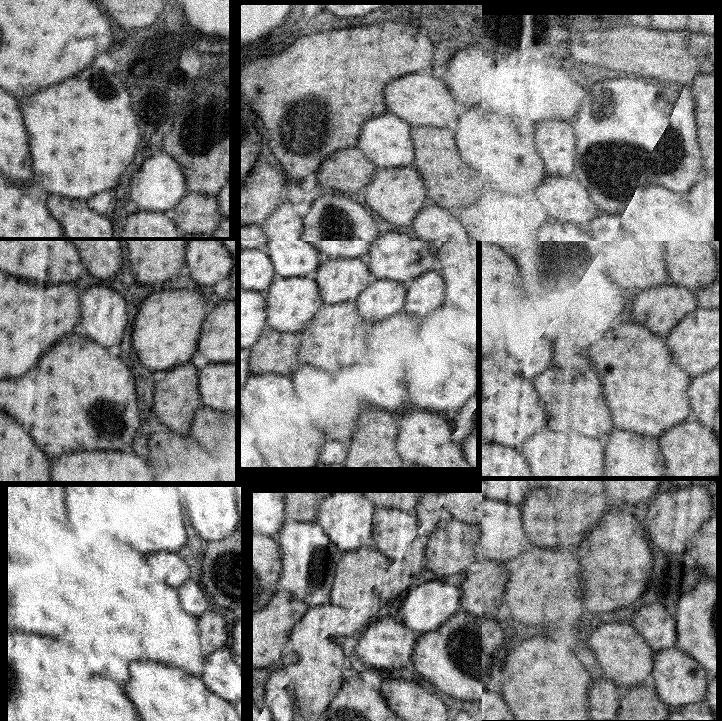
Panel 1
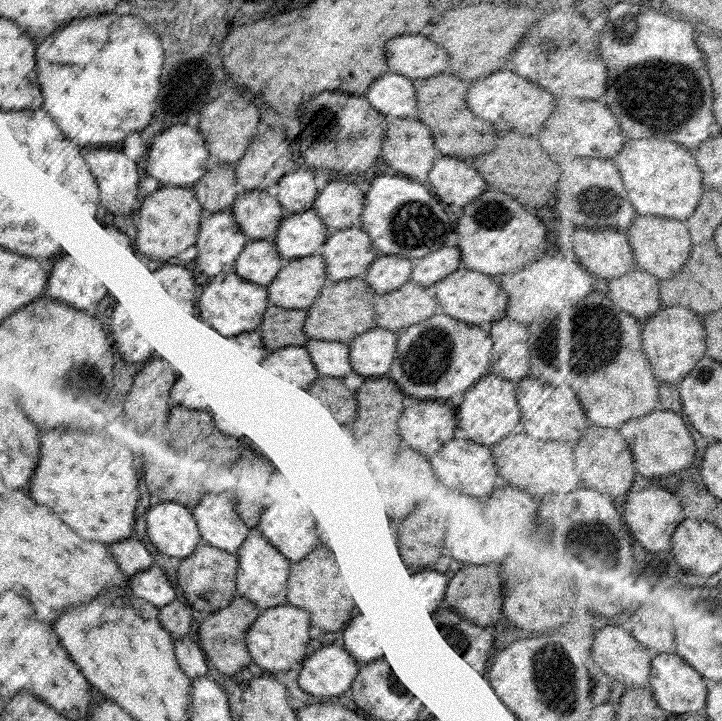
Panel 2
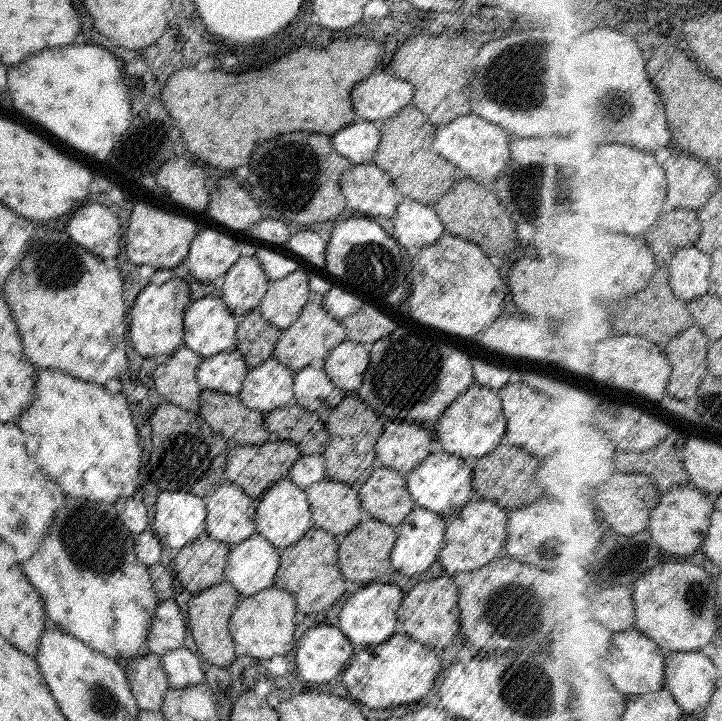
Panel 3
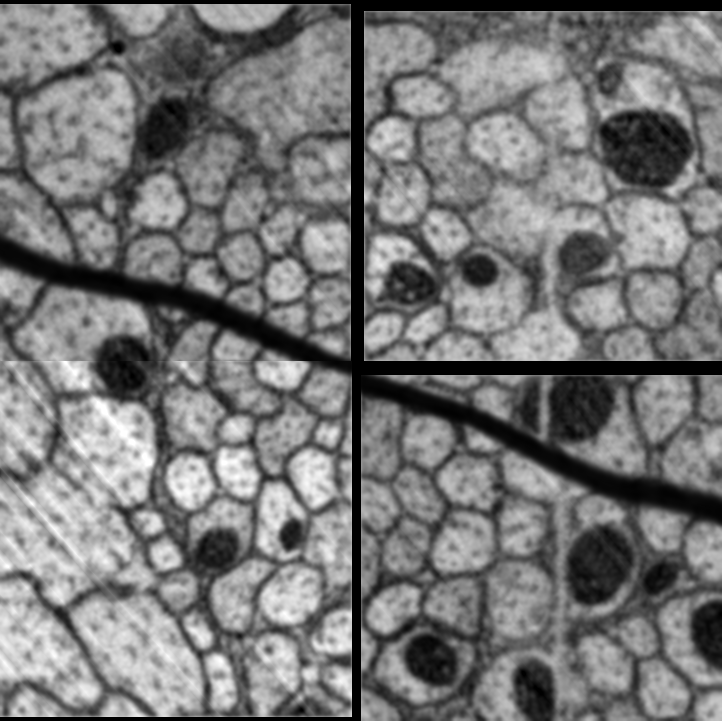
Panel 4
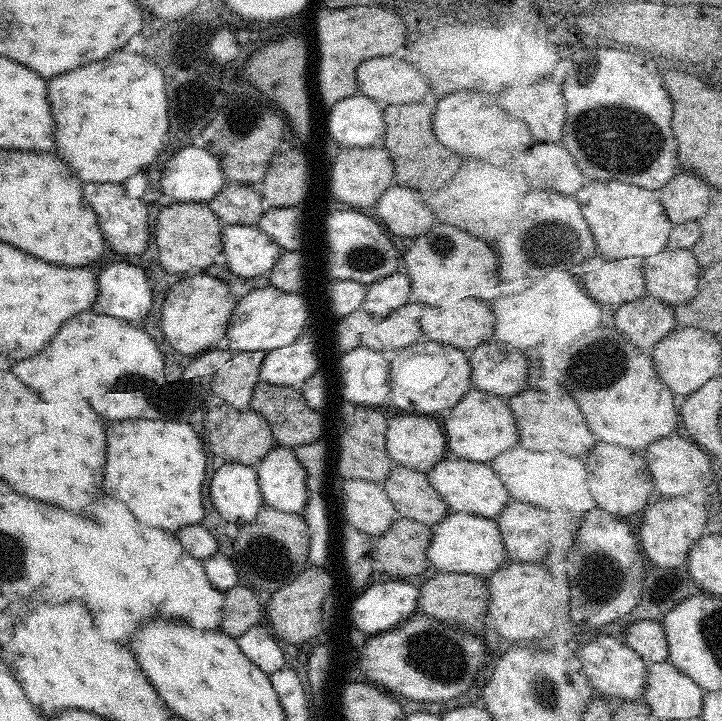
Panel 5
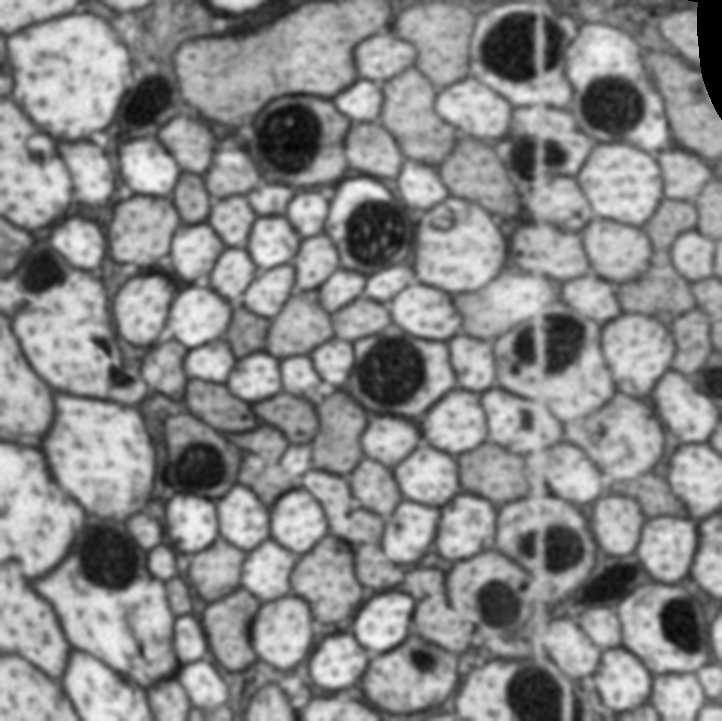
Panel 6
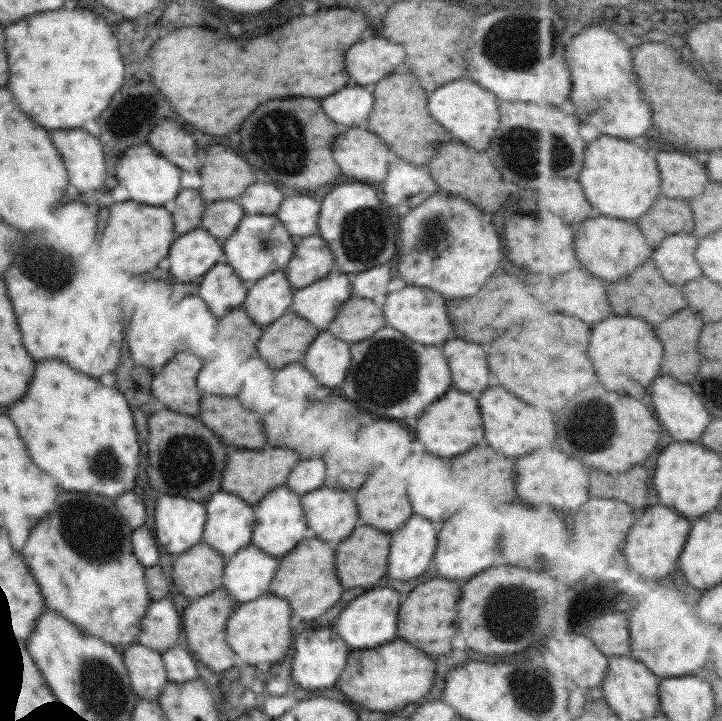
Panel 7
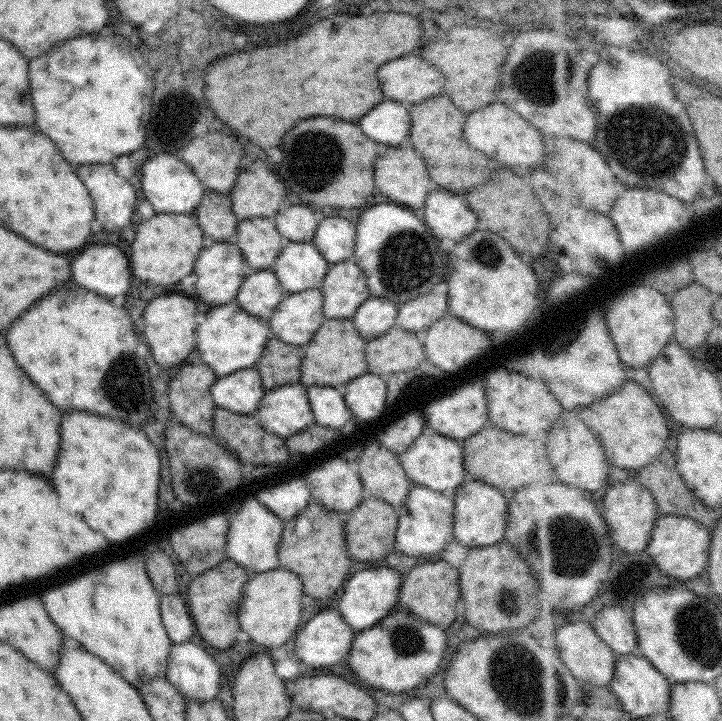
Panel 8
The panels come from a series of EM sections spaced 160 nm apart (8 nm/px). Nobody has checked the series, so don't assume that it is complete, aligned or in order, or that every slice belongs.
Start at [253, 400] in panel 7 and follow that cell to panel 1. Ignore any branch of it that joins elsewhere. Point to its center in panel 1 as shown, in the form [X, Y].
[269, 403]

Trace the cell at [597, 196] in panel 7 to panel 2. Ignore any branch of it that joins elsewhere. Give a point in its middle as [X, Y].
[664, 180]

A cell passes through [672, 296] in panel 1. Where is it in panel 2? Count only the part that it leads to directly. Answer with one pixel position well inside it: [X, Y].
[639, 292]

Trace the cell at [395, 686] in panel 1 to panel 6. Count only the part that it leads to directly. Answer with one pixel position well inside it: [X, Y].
[320, 717]

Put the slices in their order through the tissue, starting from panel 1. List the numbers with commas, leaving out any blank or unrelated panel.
1, 5, 4, 2, 8, 6, 3, 7

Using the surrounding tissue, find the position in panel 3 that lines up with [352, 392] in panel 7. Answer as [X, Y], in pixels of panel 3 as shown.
[366, 394]

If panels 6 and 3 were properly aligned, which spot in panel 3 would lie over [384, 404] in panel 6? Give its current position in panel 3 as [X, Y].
[404, 408]

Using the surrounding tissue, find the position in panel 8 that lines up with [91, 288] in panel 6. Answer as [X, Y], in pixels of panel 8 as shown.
[109, 307]

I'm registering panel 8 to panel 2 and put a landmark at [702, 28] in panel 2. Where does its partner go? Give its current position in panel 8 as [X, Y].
[689, 75]

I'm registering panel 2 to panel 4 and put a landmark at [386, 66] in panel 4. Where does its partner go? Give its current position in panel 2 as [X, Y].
[390, 29]

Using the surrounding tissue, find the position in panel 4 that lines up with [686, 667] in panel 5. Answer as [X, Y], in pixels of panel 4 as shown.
[682, 665]

